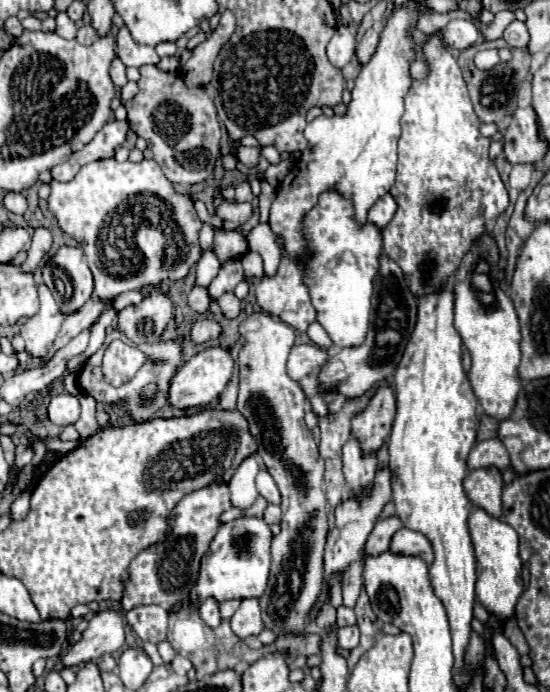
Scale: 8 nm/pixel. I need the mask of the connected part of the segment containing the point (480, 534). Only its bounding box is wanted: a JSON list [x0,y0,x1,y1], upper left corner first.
[468,507,524,621]

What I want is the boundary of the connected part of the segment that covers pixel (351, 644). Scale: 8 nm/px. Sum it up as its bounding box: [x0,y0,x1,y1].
[338,625,360,649]

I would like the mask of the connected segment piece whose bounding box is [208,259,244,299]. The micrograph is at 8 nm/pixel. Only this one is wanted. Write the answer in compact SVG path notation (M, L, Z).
M230 259L226 263L222 263L216 279L210 283L208 291L212 299L218 299L222 293L226 291L234 291L234 287L244 281L244 269L242 269L242 261L240 259Z

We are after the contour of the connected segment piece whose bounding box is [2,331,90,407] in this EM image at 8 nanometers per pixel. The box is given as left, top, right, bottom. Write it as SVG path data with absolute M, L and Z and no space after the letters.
M82 331L78 337L74 337L64 349L60 349L46 365L36 367L36 369L26 369L22 373L16 373L12 377L8 377L2 385L2 399L6 403L10 403L12 407L20 407L20 403L34 391L44 389L52 379L60 377L62 371L66 369L66 363L84 353L86 345L88 345L88 337L90 331Z

